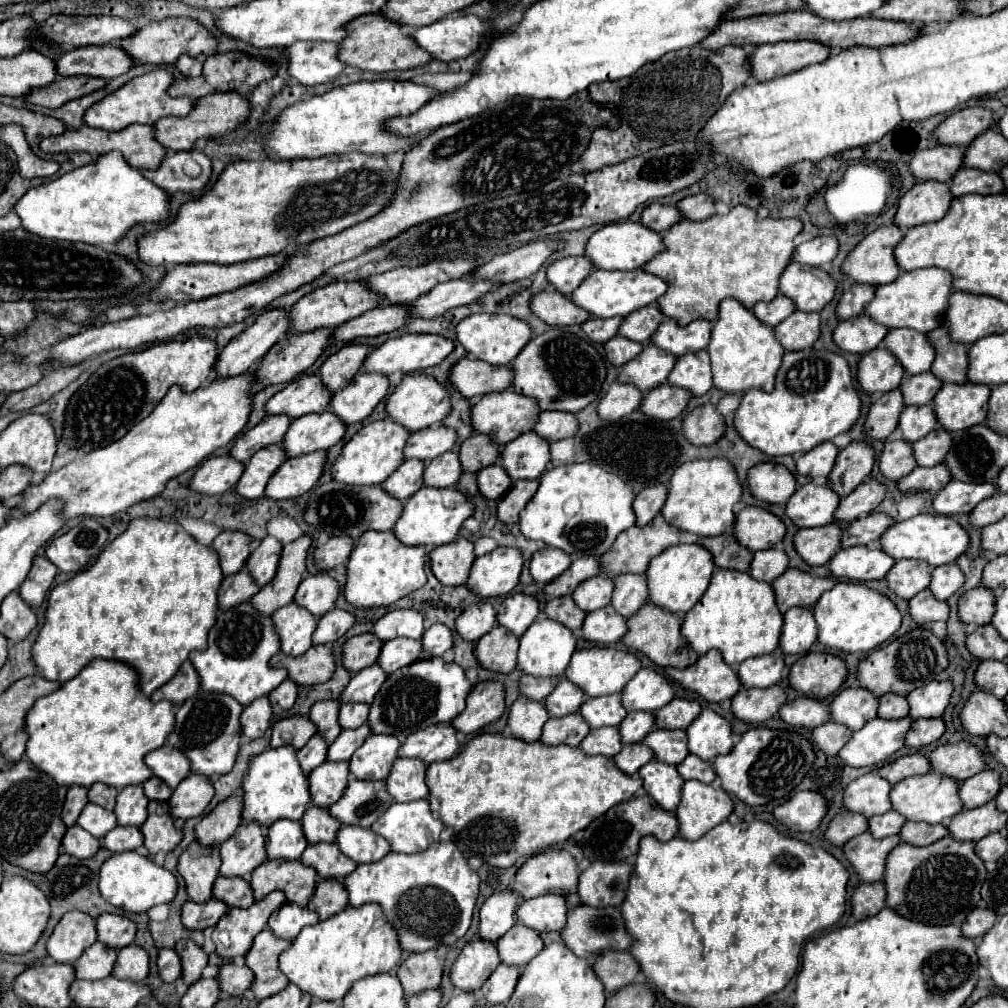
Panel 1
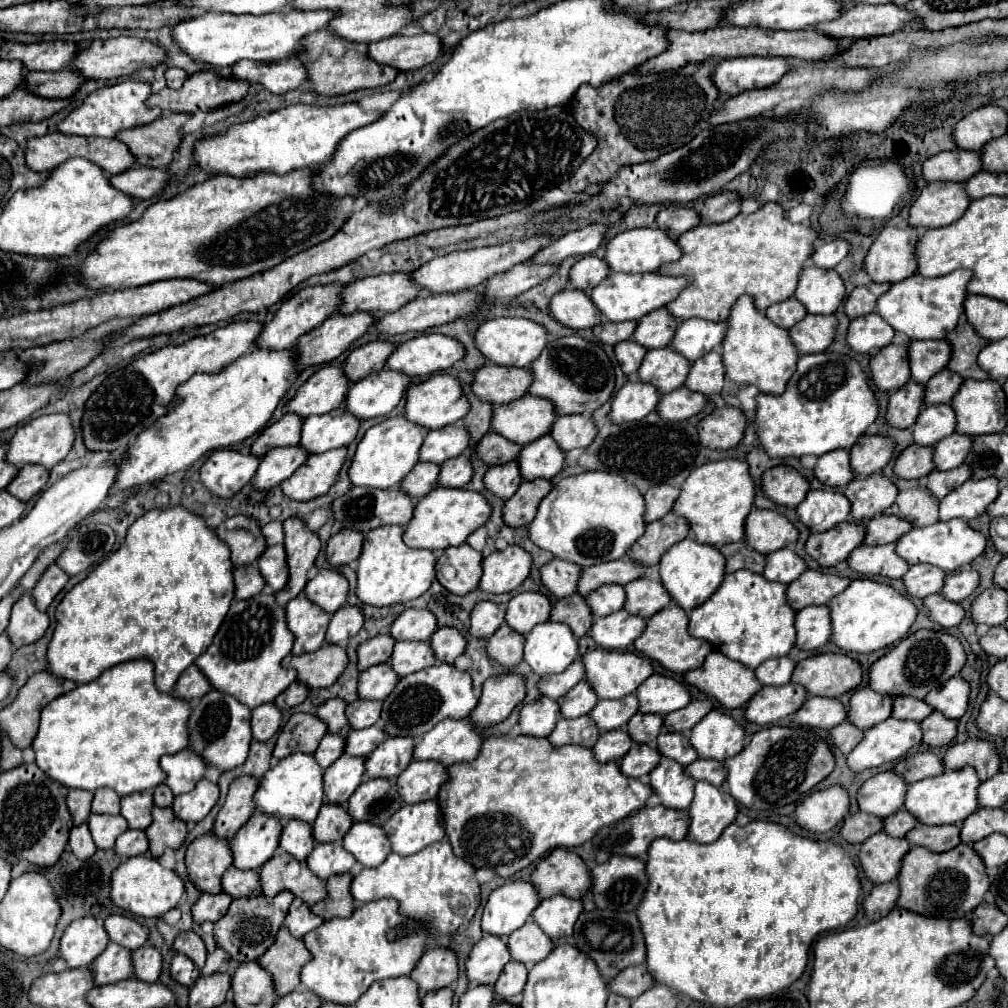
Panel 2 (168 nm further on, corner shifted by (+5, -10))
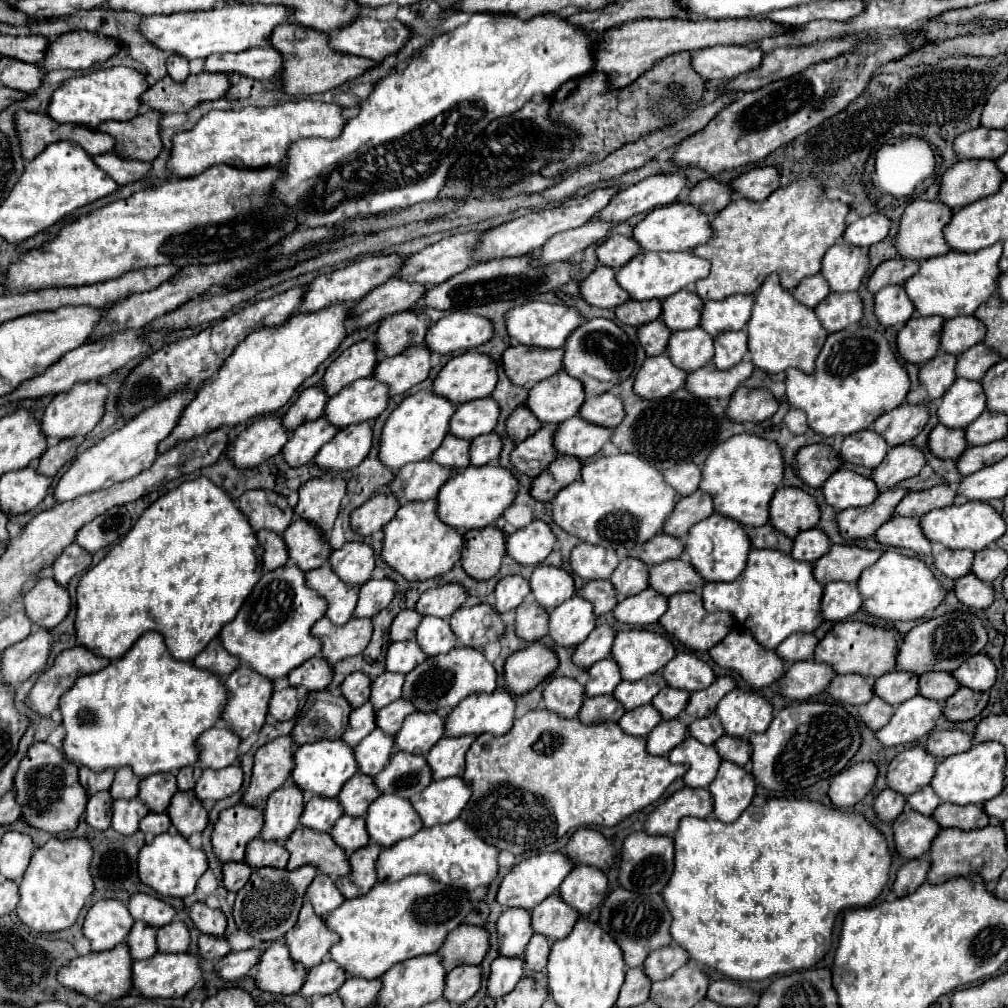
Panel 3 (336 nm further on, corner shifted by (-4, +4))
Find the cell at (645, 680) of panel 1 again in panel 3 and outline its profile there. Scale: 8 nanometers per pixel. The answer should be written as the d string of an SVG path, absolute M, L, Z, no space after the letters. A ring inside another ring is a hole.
M680 653L672 661L668 661L662 669L662 677L666 677L666 685L684 691L702 691L712 685L714 673L708 663L700 661L690 653Z

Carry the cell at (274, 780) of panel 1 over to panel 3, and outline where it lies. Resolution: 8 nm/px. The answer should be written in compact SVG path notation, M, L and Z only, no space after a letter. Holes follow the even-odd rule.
M316 741L316 743L308 743L308 745L300 745L294 755L294 769L290 771L290 783L294 783L300 791L308 793L308 795L318 795L318 797L336 797L344 785L344 781L348 781L356 771L356 761L354 761L354 753L352 747L348 747L344 741Z

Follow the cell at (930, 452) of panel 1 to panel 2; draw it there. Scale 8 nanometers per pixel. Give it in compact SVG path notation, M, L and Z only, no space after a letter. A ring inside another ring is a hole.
M953 433L941 443L935 445L935 465L939 471L949 471L963 465L965 455L969 455L969 447L973 447L973 437Z

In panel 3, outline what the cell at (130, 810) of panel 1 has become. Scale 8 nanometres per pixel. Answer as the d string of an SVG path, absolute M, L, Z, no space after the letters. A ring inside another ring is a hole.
M156 773L156 775L142 779L140 789L138 789L138 799L152 813L164 813L176 791L178 791L176 777L172 773Z

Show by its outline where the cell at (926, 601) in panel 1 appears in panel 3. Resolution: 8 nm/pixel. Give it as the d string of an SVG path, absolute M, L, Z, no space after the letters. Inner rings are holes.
M972 573L954 581L954 593L960 603L974 607L974 609L986 609L994 601L992 589L984 585L982 581L976 581Z

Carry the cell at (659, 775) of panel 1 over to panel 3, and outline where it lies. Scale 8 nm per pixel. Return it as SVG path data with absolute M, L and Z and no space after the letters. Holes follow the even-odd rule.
M686 737L678 747L674 747L668 753L668 761L688 765L688 771L682 777L684 785L706 787L714 779L714 773L718 771L718 765L722 759L718 757L718 753L712 745L706 747L700 741Z

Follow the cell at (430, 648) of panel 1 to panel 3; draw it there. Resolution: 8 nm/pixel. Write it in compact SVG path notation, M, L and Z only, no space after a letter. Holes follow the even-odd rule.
M488 605L460 607L450 617L450 629L458 639L458 645L480 649L488 641L498 641L504 633L500 615Z

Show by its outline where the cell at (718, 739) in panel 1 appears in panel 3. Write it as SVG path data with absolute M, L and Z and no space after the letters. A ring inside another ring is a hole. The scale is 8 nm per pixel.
M734 689L716 707L722 729L730 737L762 733L772 721L772 705L758 693Z

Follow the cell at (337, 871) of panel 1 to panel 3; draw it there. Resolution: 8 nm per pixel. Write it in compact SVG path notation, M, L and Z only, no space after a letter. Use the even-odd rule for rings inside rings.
M342 815L336 825L330 831L334 843L338 843L338 847L342 847L346 853L352 853L356 849L362 849L370 843L370 837L366 837L366 823L364 817L348 817Z

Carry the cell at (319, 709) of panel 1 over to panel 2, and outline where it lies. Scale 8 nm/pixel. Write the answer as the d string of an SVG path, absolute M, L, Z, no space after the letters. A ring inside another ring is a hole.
M329 699L317 709L317 717L327 723L329 733L337 733L341 737L349 735L351 727L349 727L349 721L345 719L345 707L347 703L343 699Z

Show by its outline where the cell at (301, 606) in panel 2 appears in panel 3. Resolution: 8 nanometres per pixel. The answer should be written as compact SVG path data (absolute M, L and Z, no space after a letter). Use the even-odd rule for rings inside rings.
M330 565L308 571L306 585L326 599L326 617L334 625L344 625L352 617L352 611L358 601L358 589L342 583L338 575L330 569Z

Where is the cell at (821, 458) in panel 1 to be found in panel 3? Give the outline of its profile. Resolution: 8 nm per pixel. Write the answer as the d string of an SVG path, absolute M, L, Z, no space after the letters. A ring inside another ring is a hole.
M870 429L846 437L840 445L840 457L846 463L862 465L868 469L874 469L884 459L886 453L888 453L886 441L882 441L882 437L878 437Z

